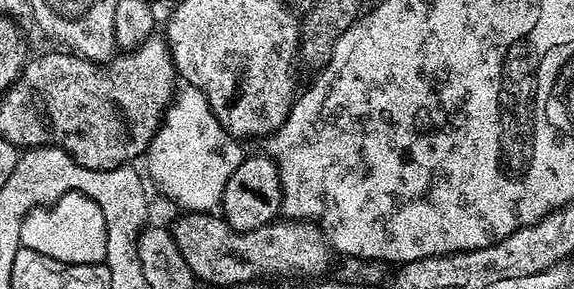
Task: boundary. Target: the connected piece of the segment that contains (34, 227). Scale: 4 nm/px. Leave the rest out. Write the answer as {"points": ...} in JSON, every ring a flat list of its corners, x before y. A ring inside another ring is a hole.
{"points":[[69,192,48,206,32,209,20,225,22,248,72,265,100,265,107,253,107,225,102,209,89,196]]}

